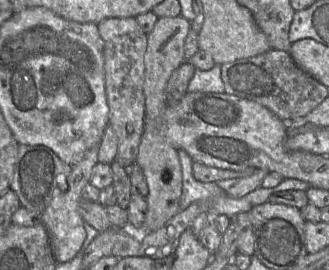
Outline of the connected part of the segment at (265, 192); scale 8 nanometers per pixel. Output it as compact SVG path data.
M178 149L178 156L182 167L182 194L180 197L181 210L187 208L192 203L200 203L205 207L205 213L209 217L217 215L227 215L231 219L242 212L249 212L254 206L267 202L270 195L287 190L301 190L306 191L310 185L298 179L285 178L280 184L273 188L259 187L243 197L234 198L227 195L216 182L201 182L195 179L192 172L193 159L183 149Z

